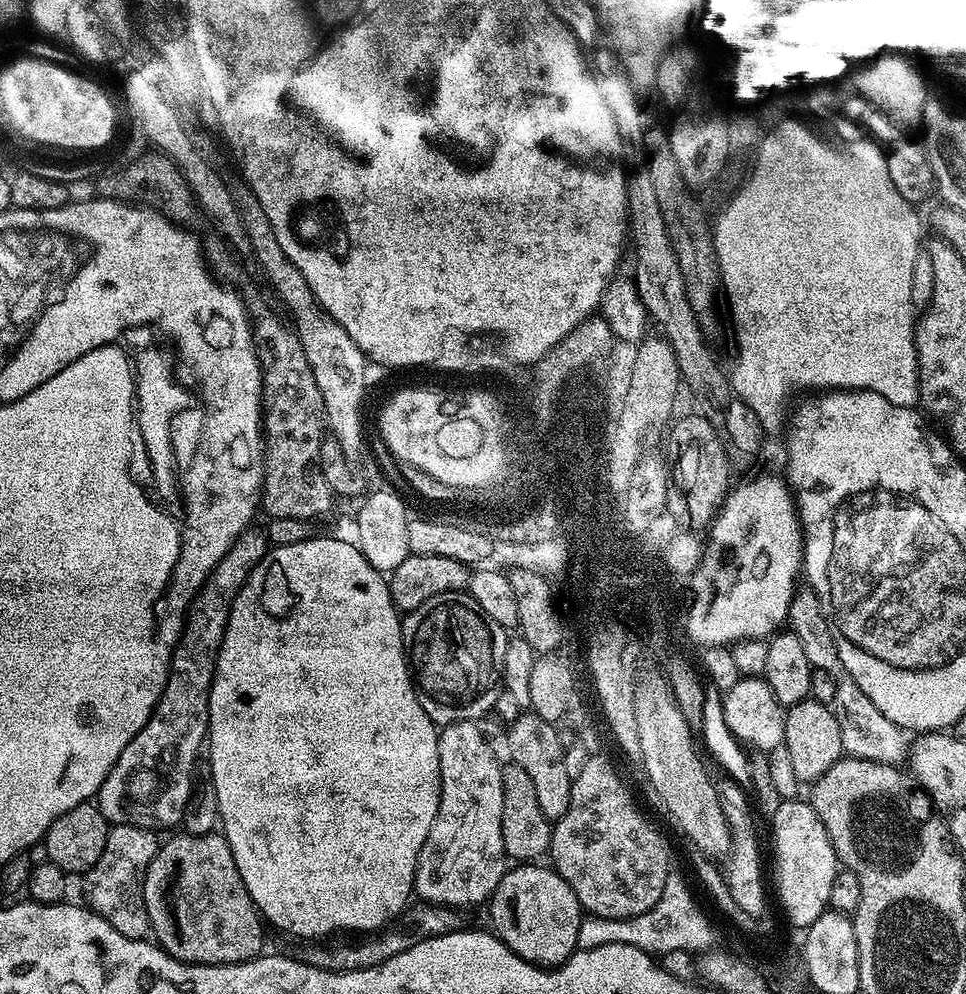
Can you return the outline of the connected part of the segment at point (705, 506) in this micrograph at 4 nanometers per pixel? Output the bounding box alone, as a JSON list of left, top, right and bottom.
[668,414,728,521]

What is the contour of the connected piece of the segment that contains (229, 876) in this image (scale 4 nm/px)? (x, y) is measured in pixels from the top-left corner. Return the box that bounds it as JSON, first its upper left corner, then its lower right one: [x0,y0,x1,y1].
[144,831,265,964]

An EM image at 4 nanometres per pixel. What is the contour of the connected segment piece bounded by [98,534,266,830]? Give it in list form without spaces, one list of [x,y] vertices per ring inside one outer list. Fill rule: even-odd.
[[[245,534],[232,544],[222,562],[218,562],[216,569],[210,574],[207,583],[202,586],[195,602],[188,608],[188,617],[184,620],[184,632],[180,636],[180,642],[170,653],[170,671],[168,673],[168,685],[162,690],[158,702],[153,707],[146,726],[140,728],[140,733],[132,739],[122,750],[118,762],[110,770],[106,782],[100,787],[98,793],[98,807],[100,813],[106,817],[109,825],[129,824],[139,828],[175,829],[180,823],[182,814],[188,805],[188,799],[192,797],[194,779],[192,771],[196,768],[196,759],[201,759],[202,749],[206,744],[208,735],[208,699],[212,688],[212,679],[216,673],[216,659],[218,650],[224,641],[226,626],[230,618],[230,610],[238,590],[246,582],[246,578],[258,566],[258,562],[264,557],[266,540],[263,535],[252,536]]]

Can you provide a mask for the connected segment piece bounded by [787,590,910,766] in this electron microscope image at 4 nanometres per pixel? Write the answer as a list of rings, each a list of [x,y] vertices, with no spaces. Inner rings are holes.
[[[797,591],[788,611],[787,621],[790,623],[790,630],[798,638],[799,644],[804,647],[806,658],[812,663],[813,669],[830,674],[834,682],[834,698],[830,707],[834,718],[838,720],[843,751],[848,756],[859,760],[903,765],[910,756],[909,733],[898,724],[890,722],[890,718],[886,718],[886,714],[882,714],[882,710],[878,710],[874,702],[870,702],[868,692],[862,690],[862,686],[858,686],[850,670],[846,670],[838,654],[838,646],[828,625],[828,619],[824,617],[824,607],[820,605],[820,599],[817,598],[815,592]]]

